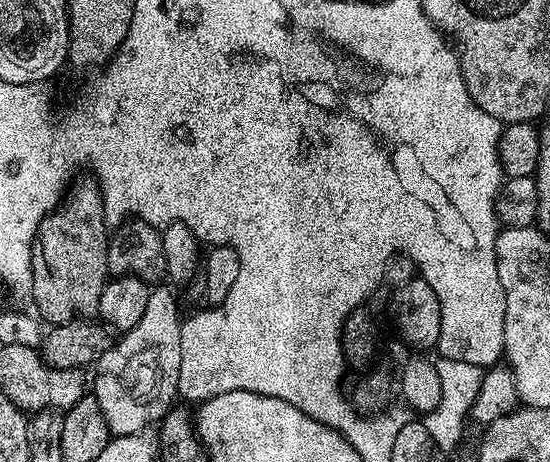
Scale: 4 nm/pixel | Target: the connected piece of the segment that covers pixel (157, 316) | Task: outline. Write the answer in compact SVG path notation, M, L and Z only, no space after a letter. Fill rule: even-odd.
M168 286L153 287L138 326L123 333L94 365L94 395L98 406L102 406L102 414L106 414L112 436L143 433L147 429L144 427L151 420L159 421L173 407L172 399L177 399L178 370L182 366L182 315L171 290Z

